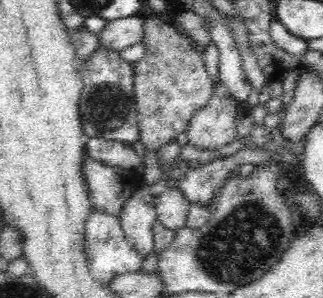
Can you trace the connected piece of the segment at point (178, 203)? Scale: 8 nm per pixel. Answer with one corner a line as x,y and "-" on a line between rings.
176,188
164,190
156,198
156,216
158,216
160,224
178,232
180,228
186,226
190,206
192,206
192,202
180,190
176,190

